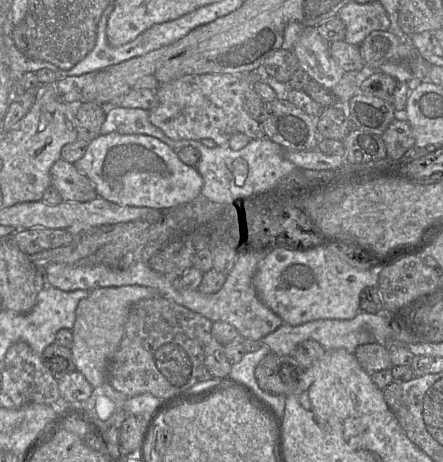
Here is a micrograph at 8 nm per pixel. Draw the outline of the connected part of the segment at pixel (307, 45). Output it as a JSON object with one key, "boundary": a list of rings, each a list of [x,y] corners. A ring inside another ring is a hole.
{"boundary":[[[303,27],[292,53],[300,69],[322,87],[331,90],[345,71],[331,57],[329,49],[330,42],[321,37],[316,27]]]}

